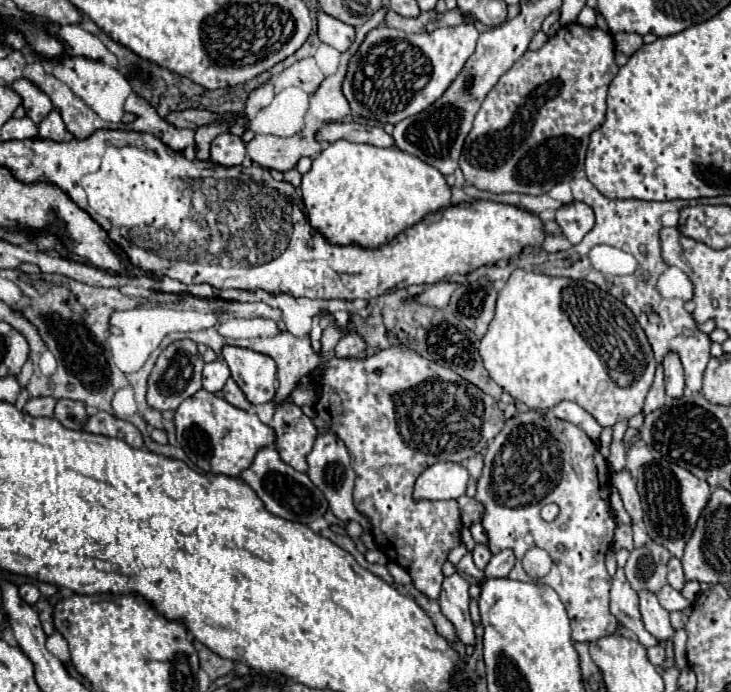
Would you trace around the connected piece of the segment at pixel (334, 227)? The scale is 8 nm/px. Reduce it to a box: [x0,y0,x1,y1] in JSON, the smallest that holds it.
[300,140,450,248]

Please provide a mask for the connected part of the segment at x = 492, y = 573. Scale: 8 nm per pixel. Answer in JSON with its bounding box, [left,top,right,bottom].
[484,550,514,578]

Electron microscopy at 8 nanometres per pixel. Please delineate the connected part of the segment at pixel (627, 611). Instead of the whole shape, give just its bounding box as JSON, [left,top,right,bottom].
[610,568,658,648]

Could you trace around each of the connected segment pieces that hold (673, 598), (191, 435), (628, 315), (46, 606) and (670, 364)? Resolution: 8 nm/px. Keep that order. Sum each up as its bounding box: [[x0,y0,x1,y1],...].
[[658,584,692,612],[174,388,276,478],[480,270,656,428],[34,598,54,636],[662,354,684,398]]

